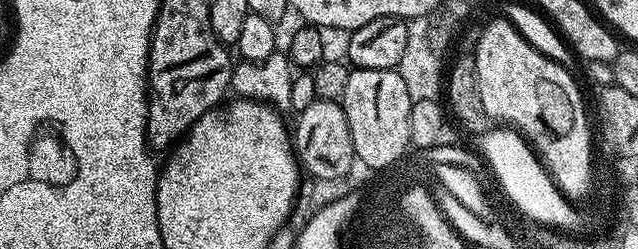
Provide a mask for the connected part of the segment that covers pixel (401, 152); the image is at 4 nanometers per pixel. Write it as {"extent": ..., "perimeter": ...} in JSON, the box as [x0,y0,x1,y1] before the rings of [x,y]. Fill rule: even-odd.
{"extent":[340,68,412,169],"perimeter":[[[354,68],[348,78],[348,86],[344,86],[344,94],[340,103],[348,118],[348,130],[352,130],[354,155],[361,163],[363,160],[367,164],[367,169],[389,168],[397,165],[407,155],[408,149],[411,147],[408,134],[408,114],[412,101],[406,85],[406,77],[402,73],[388,68],[384,70]]]}

